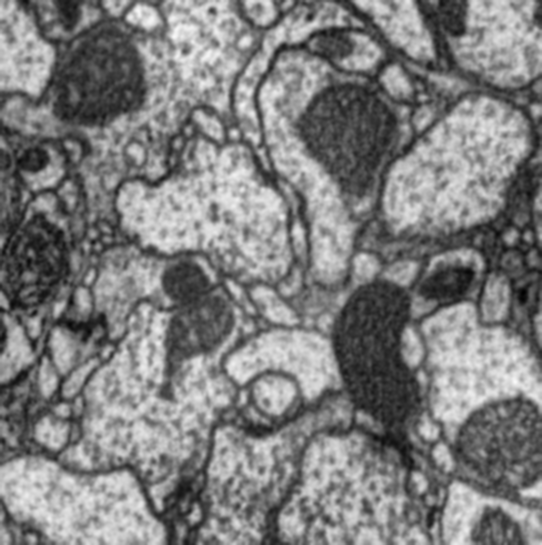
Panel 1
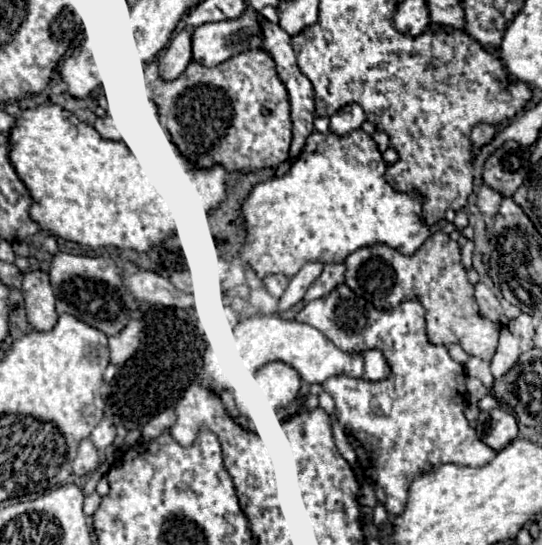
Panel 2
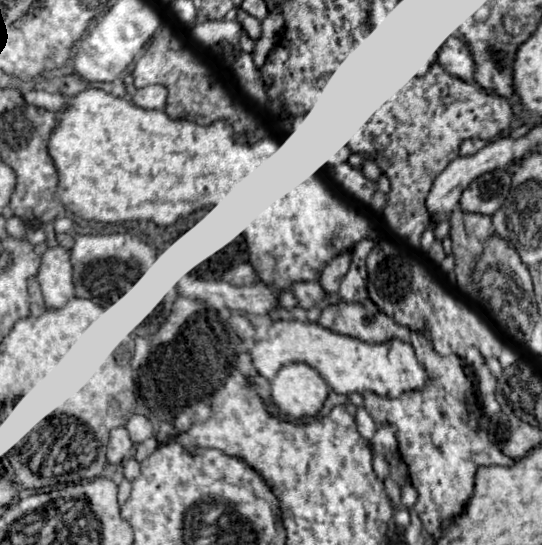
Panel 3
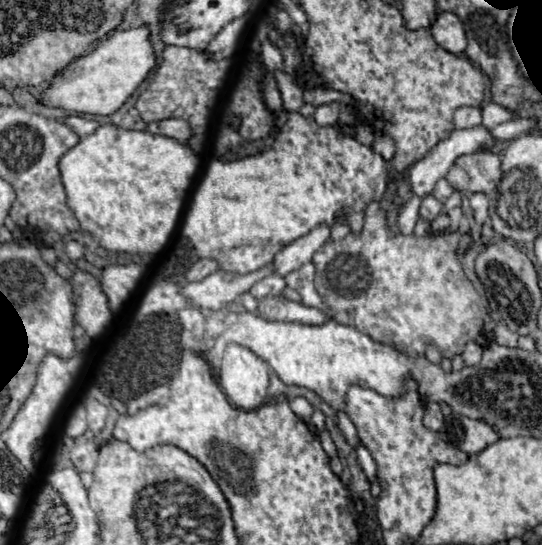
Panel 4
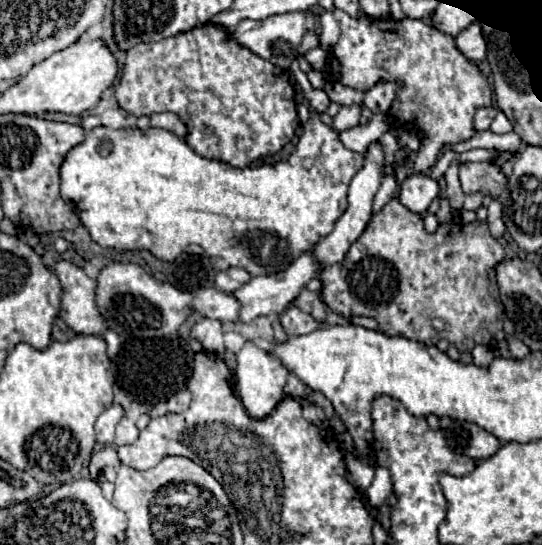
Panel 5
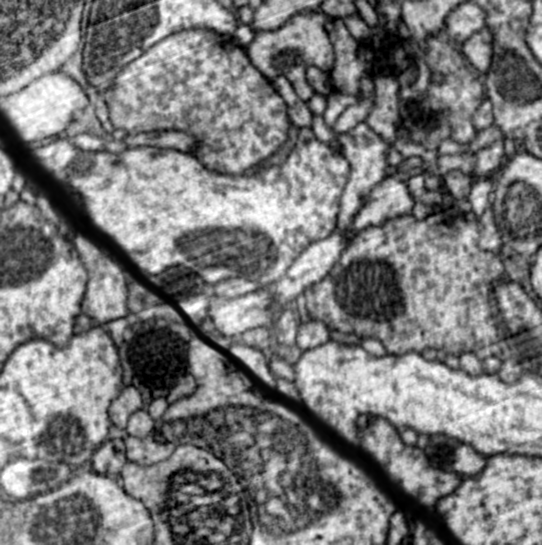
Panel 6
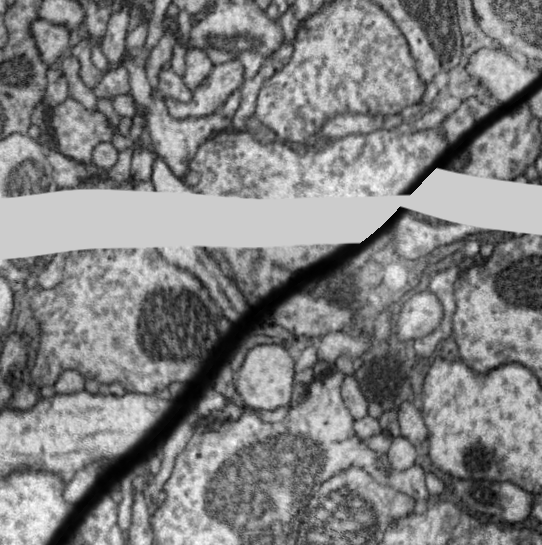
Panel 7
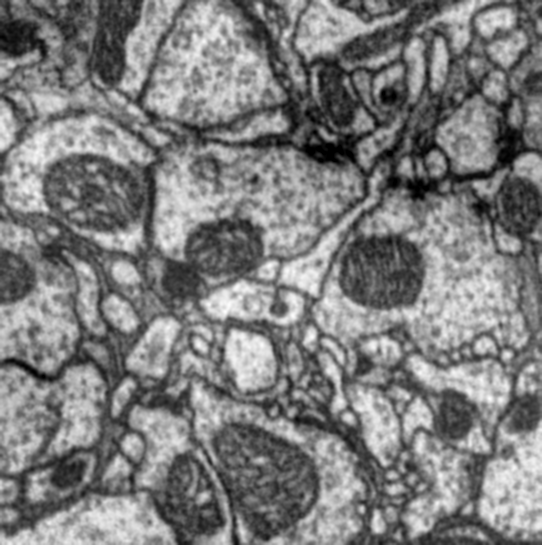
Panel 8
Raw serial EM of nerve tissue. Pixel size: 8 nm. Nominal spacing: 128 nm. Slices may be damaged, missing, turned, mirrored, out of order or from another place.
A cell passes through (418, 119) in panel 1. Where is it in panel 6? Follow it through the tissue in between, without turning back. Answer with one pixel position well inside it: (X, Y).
(179, 140)

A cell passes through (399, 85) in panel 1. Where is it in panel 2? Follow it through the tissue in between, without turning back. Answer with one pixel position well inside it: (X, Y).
(175, 60)

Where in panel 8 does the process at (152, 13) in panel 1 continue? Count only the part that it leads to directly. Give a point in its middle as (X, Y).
(489, 24)

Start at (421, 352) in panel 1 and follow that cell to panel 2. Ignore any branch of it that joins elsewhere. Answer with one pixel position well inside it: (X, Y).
(123, 346)

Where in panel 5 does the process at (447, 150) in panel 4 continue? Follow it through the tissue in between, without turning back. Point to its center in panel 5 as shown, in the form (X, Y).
(421, 191)

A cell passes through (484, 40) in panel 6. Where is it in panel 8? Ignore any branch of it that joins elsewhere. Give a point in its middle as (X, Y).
(506, 50)

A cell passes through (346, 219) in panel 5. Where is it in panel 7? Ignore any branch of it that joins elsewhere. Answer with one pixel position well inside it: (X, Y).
(175, 141)

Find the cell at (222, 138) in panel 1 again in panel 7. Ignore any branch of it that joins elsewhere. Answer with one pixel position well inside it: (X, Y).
(169, 86)

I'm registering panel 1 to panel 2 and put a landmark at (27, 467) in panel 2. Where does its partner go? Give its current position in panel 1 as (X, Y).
(498, 459)

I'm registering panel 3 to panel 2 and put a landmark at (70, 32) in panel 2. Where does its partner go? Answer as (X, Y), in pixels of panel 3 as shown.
(106, 1)

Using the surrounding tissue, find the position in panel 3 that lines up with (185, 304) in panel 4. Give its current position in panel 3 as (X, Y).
(230, 313)

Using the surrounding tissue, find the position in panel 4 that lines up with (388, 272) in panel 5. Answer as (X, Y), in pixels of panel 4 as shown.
(370, 263)

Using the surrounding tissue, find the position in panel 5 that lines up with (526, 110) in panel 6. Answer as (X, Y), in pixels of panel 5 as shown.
(531, 105)

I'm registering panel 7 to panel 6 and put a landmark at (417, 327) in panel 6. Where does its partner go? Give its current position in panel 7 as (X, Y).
(129, 360)

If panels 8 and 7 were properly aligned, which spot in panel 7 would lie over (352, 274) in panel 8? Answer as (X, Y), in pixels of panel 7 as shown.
(209, 328)

